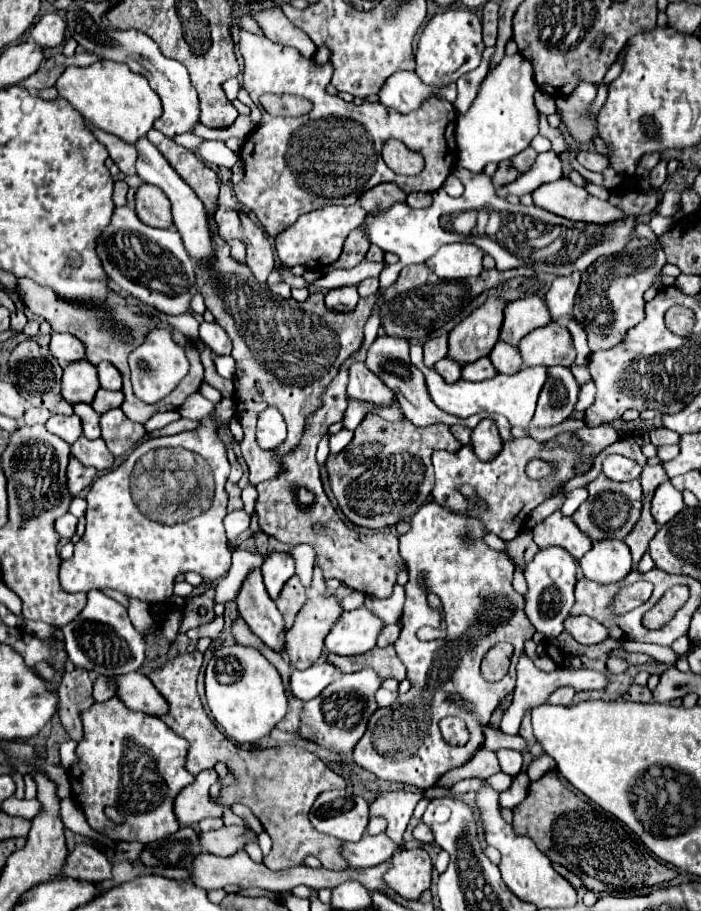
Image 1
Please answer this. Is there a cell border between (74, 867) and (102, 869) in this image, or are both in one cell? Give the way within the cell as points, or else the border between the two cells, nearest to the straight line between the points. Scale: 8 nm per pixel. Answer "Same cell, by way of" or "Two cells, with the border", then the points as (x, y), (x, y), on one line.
Same cell, by way of (92, 873)

